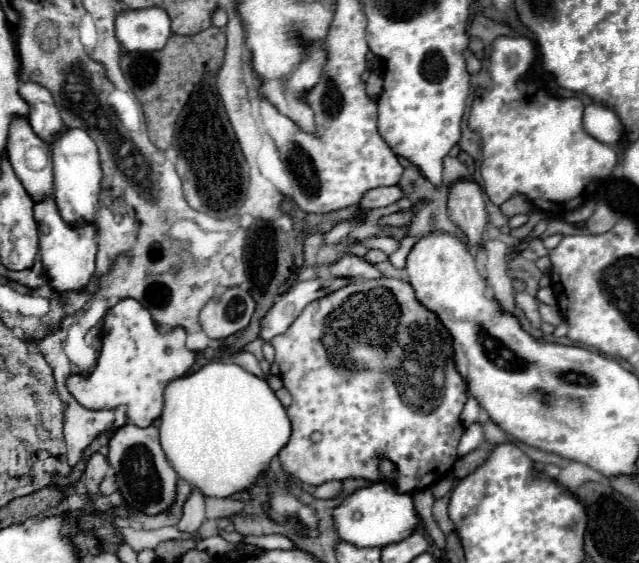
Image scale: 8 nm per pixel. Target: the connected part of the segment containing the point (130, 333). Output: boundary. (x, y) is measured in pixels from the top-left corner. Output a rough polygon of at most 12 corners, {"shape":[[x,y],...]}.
{"shape":[[136,299],[104,317],[92,373],[70,375],[86,409],[148,427],[164,387],[194,365],[182,327]]}

